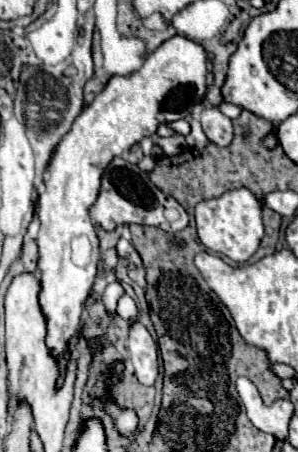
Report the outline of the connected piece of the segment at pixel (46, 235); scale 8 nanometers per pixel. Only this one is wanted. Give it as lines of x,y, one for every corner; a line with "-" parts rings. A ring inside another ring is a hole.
171,37
163,45
159,45
143,63
143,67
127,77
111,77
107,87
95,97
91,105
87,105
81,115
75,119
73,127
69,133
59,141
55,155
51,159
51,165
47,169
47,181
45,187
47,191
39,197
39,221
41,229
37,235
37,247
39,247
39,261
37,261
37,271
39,271
39,305
43,311
43,317
47,321
47,349
51,357
57,361
59,367
59,379
57,387
63,385
63,377
67,371
71,347
69,341
73,337
79,337
79,345
87,345
89,341
81,335
85,329
83,323
83,313
85,313
85,303
89,301
89,293
95,285
97,279
97,265
99,265
99,239
95,233
95,225
91,223
89,217
89,207
95,203
99,195
99,185
101,185
101,175
105,167
111,163
113,157
123,155
131,145
139,143
147,133
155,133
155,129
161,123
169,123
175,119
187,119
191,117
191,111
203,103
205,95
205,77
207,77
207,53
205,49
185,37

